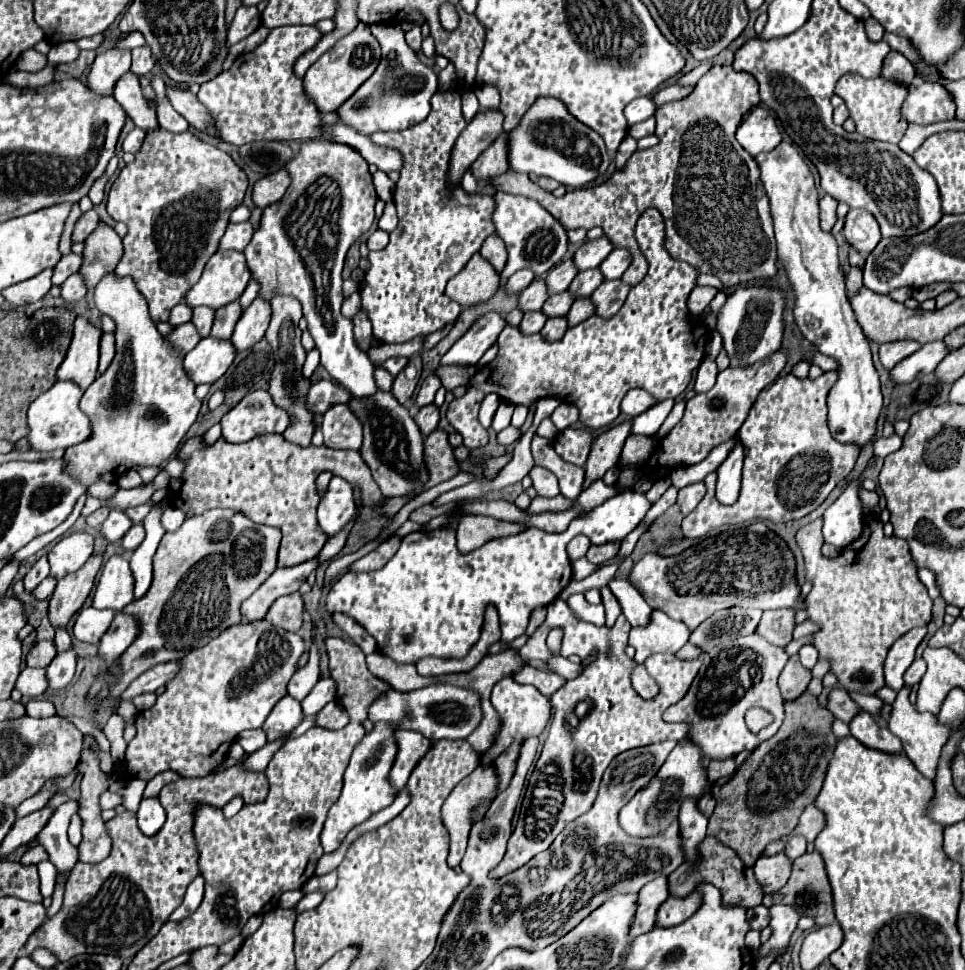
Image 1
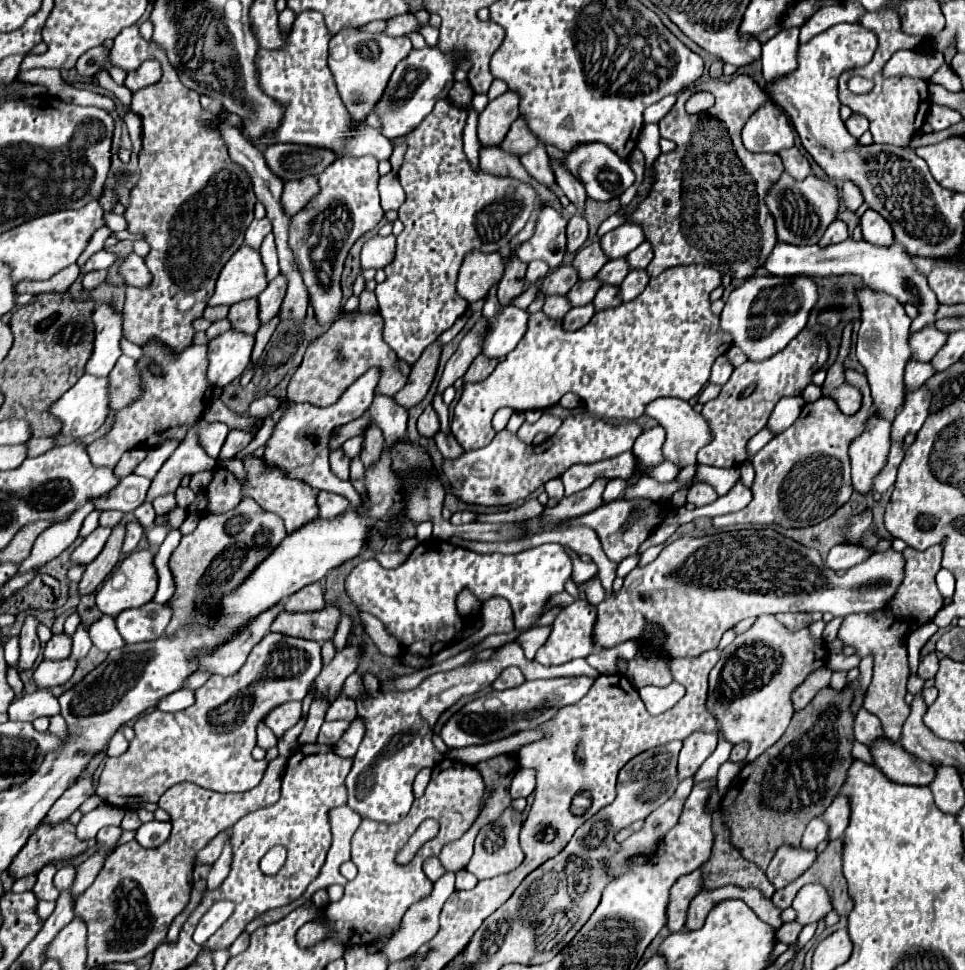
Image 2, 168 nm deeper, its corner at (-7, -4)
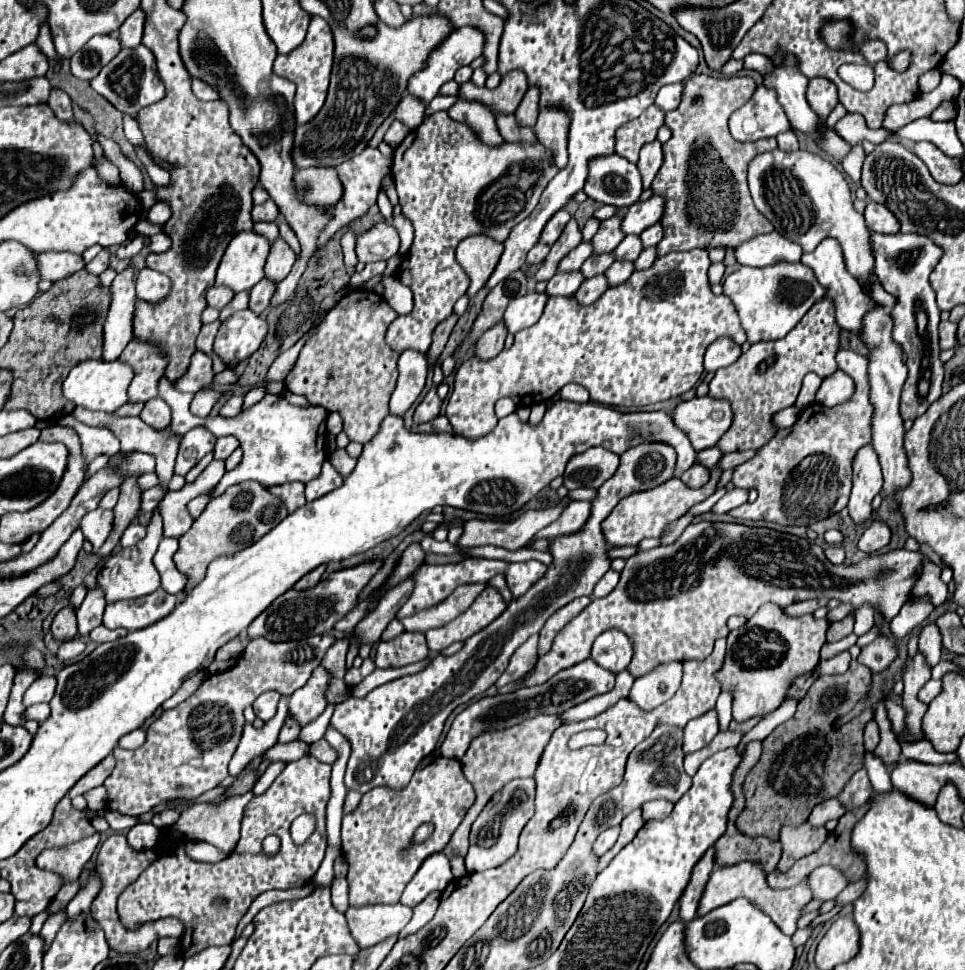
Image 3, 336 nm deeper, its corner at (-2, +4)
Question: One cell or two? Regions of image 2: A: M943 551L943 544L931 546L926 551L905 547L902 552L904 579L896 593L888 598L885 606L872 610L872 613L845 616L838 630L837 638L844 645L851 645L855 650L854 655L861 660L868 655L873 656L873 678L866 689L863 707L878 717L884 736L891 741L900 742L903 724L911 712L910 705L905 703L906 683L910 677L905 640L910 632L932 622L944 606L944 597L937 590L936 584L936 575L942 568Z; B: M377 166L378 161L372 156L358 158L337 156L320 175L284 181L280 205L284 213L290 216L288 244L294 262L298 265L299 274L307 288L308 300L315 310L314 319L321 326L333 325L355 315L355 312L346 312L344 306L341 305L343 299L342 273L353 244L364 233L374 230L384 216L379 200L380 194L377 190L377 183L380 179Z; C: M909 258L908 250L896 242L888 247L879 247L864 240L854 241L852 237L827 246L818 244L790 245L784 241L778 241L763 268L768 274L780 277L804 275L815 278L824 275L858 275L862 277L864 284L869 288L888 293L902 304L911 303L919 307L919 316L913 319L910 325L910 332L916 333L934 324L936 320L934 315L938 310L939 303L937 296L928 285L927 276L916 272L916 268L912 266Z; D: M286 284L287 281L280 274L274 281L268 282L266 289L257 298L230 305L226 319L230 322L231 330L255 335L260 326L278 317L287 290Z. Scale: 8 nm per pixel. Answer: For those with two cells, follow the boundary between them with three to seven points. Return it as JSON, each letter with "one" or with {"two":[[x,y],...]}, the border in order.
{"A":"one","B":{"two":[[316,176],[318,190],[297,212],[290,216]]},"C":"one","D":{"two":[[256,298],[257,317],[260,325]]}}

